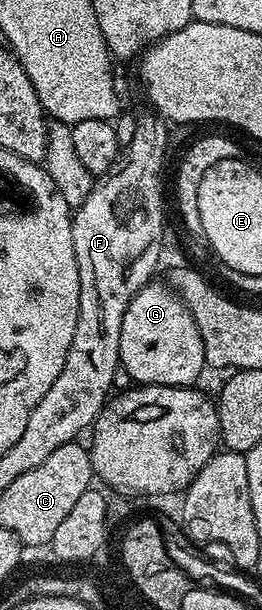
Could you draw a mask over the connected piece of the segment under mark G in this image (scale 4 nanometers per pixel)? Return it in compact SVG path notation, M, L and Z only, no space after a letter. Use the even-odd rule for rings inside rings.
M150 283L131 299L119 331L120 368L137 385L189 387L207 366L203 339L189 308L168 284Z

